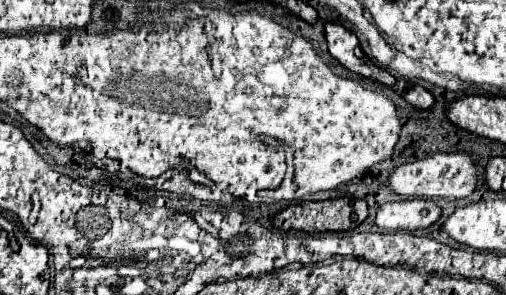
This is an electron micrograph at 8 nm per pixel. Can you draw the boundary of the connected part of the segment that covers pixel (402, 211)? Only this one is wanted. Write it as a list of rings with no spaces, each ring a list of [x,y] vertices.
[[[402,200],[388,202],[378,210],[376,226],[388,232],[410,232],[432,226],[442,210],[432,200]]]

